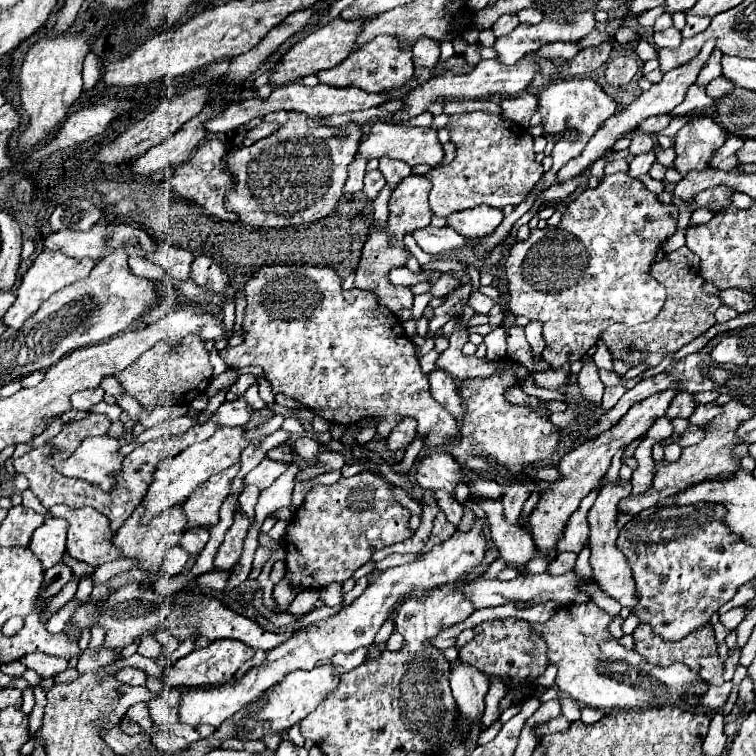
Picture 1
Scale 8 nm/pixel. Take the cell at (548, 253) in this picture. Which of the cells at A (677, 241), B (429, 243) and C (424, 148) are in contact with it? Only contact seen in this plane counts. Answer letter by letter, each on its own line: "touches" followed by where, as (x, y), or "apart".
A: touches (668, 238)
B: apart
C: apart

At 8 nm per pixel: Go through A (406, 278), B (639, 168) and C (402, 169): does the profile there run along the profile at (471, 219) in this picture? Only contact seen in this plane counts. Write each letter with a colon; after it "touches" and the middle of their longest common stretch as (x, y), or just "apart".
A: apart
B: apart
C: apart

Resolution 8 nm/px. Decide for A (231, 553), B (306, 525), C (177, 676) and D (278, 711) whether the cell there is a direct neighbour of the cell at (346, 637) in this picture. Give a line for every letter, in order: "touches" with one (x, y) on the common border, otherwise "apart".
A: apart
B: apart
C: touches (208, 686)
D: touches (294, 671)

